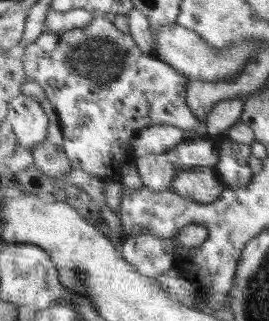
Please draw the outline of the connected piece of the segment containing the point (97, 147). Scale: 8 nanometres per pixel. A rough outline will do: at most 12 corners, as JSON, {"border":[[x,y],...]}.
{"border":[[111,16],[26,51],[72,167],[104,177],[144,127],[208,135],[188,78]]}

